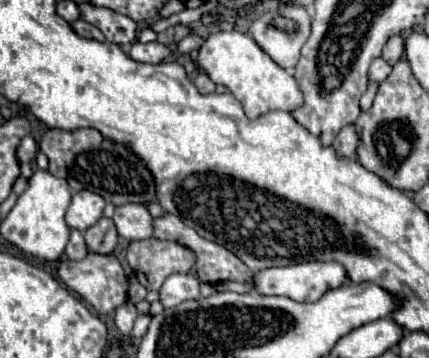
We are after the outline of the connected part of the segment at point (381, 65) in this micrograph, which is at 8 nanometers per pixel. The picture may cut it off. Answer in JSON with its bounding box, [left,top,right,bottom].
[369,58,391,82]

